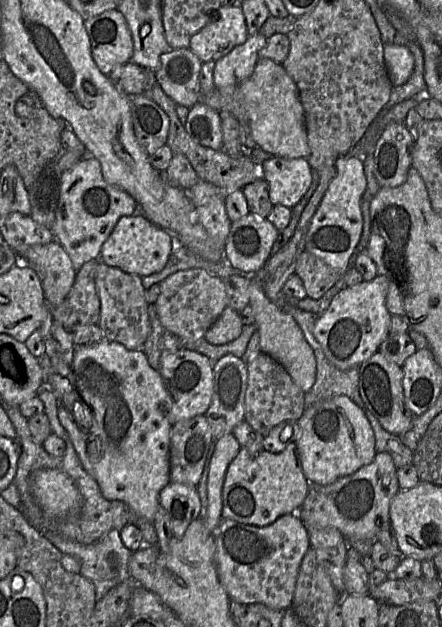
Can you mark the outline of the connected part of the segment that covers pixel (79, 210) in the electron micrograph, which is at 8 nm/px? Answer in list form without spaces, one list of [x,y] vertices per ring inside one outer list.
[[[86,152],[82,160],[60,176],[59,200],[50,231],[69,256],[72,267],[77,273],[85,262],[99,258],[101,246],[111,234],[119,218],[134,214],[139,214],[136,201],[124,190],[108,184],[102,176],[99,161]]]

